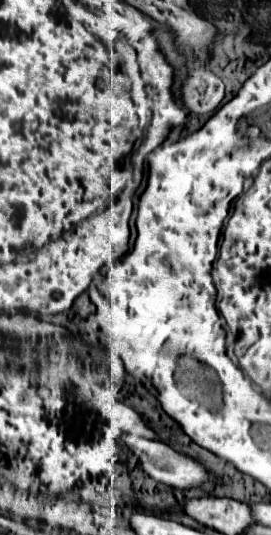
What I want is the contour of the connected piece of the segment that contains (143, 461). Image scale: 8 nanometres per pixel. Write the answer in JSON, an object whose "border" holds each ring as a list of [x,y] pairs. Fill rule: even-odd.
{"border":[[[122,433],[120,439],[138,457],[142,469],[160,483],[186,489],[190,485],[202,485],[204,481],[214,479],[214,475],[206,473],[206,469],[202,469],[202,465],[194,459],[180,455],[162,441],[144,439],[132,433]]]}

